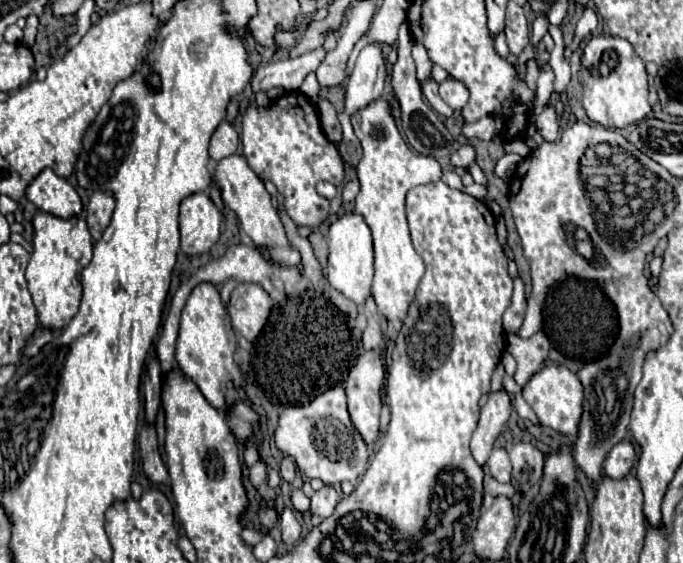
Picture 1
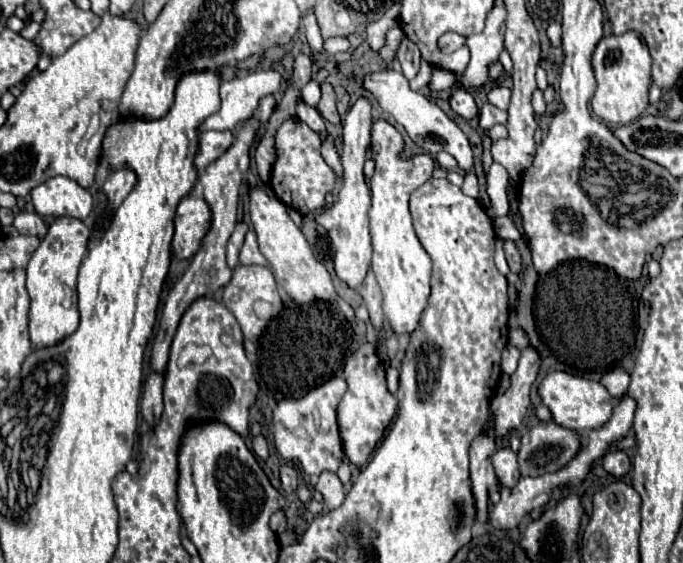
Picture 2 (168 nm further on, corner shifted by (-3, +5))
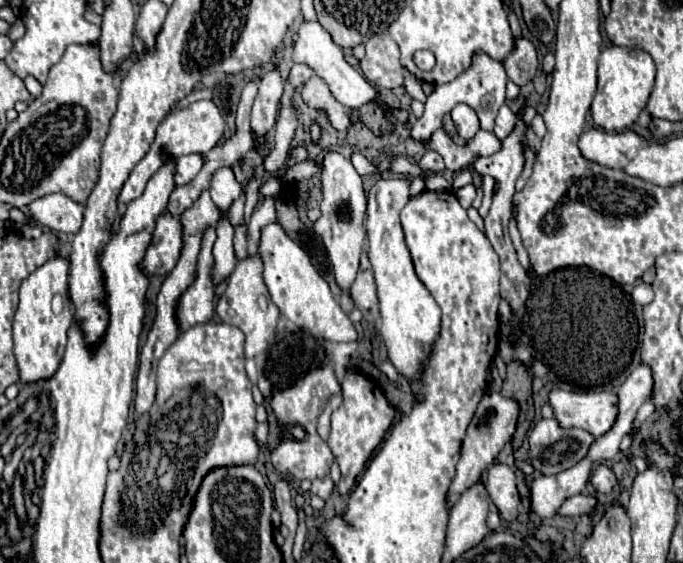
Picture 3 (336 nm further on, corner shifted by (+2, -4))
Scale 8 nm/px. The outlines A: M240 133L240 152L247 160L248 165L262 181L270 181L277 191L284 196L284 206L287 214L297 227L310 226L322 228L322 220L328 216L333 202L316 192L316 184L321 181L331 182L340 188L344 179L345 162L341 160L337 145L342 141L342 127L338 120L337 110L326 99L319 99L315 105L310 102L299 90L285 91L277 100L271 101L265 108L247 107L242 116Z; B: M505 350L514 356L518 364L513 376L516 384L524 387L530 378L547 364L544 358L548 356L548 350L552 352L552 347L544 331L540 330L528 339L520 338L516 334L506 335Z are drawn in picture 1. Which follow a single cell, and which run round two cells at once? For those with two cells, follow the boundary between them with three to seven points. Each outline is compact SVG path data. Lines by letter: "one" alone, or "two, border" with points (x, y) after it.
A: two, border (315, 105), (314, 107), (323, 133), (336, 145)
B: one

